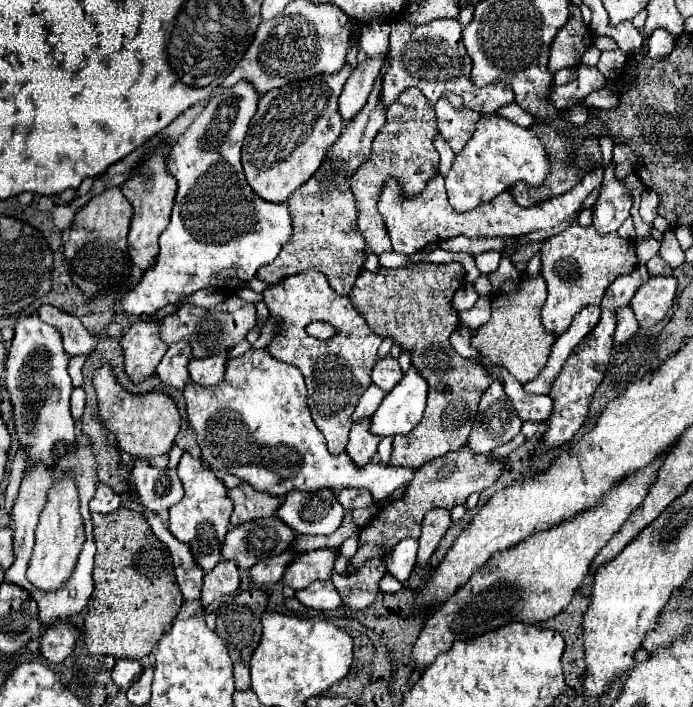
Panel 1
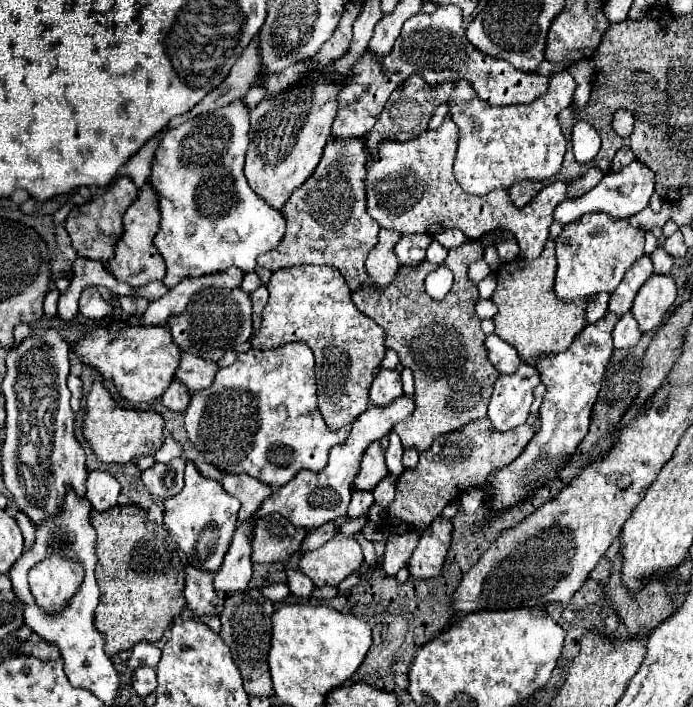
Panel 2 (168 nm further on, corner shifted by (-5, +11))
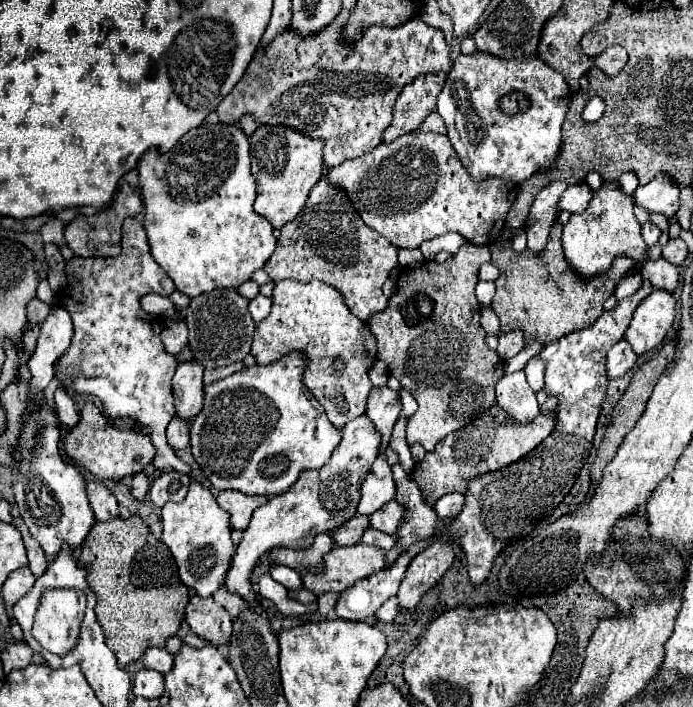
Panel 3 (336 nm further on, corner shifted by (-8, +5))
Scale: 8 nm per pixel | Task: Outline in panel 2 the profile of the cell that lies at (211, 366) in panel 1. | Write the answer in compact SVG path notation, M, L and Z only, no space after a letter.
M182 353L180 365L176 369L176 377L188 387L192 393L194 389L206 389L212 385L218 365L214 361L206 361L202 357L194 357L190 353Z

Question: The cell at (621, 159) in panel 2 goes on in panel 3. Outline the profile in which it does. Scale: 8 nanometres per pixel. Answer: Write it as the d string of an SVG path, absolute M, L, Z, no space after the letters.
M625 173L625 175L619 177L619 187L625 193L629 193L629 195L633 195L633 191L637 189L637 185L639 185L639 181L637 181L637 177L633 173Z

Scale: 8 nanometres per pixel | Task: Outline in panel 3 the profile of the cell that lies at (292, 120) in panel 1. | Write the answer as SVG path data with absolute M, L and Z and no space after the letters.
M259 127L251 137L251 173L257 183L257 199L253 211L265 217L273 229L281 229L293 221L303 209L311 187L323 175L323 143L305 139L287 127Z

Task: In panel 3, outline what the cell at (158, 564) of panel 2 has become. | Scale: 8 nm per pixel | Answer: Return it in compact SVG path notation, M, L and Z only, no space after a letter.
M141 517L95 523L81 547L77 565L87 571L87 583L97 595L99 625L121 667L141 659L145 649L165 645L177 633L185 617L189 591L177 575L171 551L151 535Z

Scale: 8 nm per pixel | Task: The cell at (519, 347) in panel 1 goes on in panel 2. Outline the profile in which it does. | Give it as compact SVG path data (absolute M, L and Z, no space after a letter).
M548 239L544 251L534 261L514 259L498 269L498 287L492 295L498 313L494 317L494 333L512 345L526 365L534 365L544 353L560 353L570 347L578 331L584 327L586 301L556 301L554 297L554 239Z

